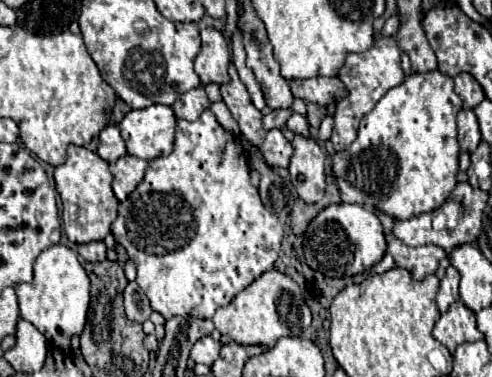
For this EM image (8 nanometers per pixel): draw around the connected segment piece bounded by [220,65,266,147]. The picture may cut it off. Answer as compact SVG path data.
M230 65L228 73L230 73L232 81L226 83L226 85L220 85L222 99L228 105L230 113L234 115L234 119L238 121L242 137L248 139L252 145L260 147L262 141L264 141L264 135L266 135L266 131L262 127L262 113L252 105L250 95L246 91L244 83L240 81L234 65Z

